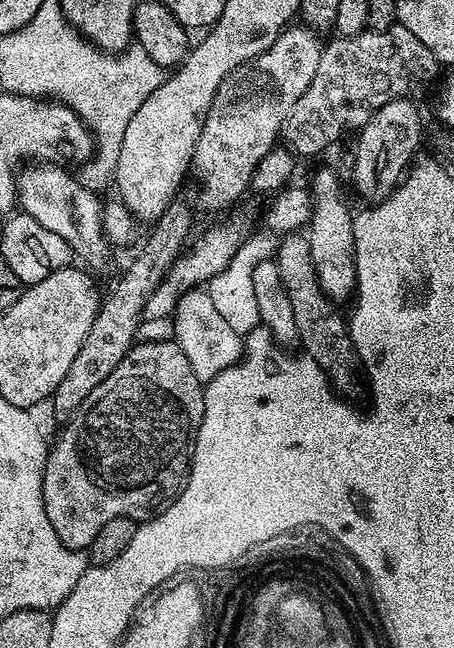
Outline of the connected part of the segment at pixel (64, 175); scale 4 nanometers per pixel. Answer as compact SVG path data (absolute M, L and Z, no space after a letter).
M32 162L21 167L14 176L16 199L19 211L23 215L34 218L38 226L46 226L50 234L66 238L73 253L85 262L92 250L90 230L92 226L95 227L96 215L101 211L102 200L73 173L71 176L68 172L71 171L67 167L57 166L51 162Z

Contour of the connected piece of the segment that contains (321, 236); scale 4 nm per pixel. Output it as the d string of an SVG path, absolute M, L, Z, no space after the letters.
M320 168L312 176L310 183L314 203L311 205L312 219L306 225L306 235L310 242L310 258L318 274L318 282L324 293L333 302L351 301L356 290L356 228L352 216L339 196L340 180L328 168Z

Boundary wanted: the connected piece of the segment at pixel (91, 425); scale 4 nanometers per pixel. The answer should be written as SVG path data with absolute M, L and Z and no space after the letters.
M172 338L134 343L113 373L88 389L82 406L51 445L42 482L47 517L59 540L76 551L89 549L109 520L155 514L176 501L188 483L196 435L204 417L205 385L194 376L189 359Z

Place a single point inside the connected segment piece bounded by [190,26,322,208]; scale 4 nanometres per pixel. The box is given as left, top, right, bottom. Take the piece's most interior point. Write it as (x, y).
(249, 110)

